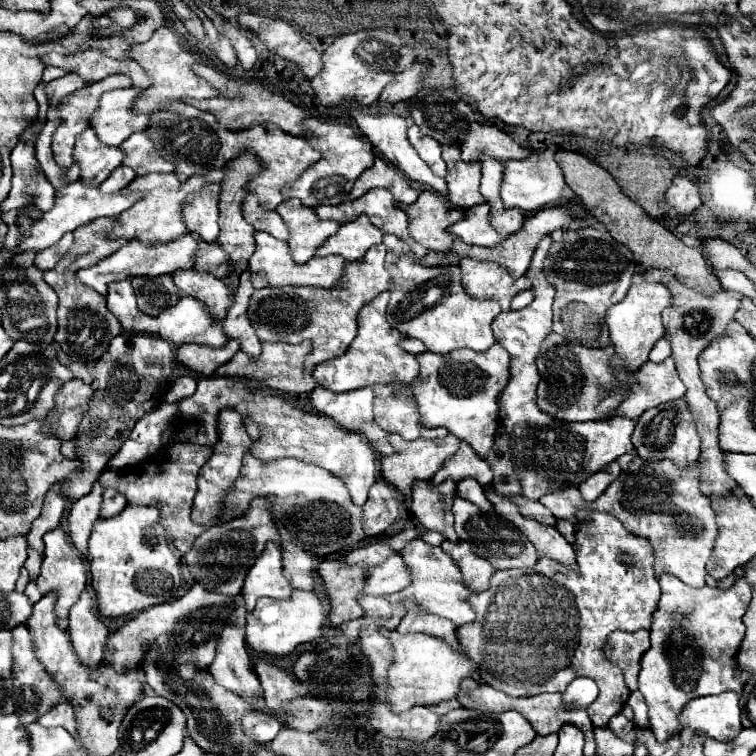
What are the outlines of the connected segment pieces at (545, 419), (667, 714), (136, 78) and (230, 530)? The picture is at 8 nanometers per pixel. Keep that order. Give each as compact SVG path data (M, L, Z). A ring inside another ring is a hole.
M545 236L531 260L527 276L531 278L535 300L517 312L501 312L493 322L493 332L497 342L511 356L511 378L503 388L499 398L499 420L509 434L511 462L521 484L521 494L529 500L539 500L547 492L557 492L563 488L577 488L579 482L587 480L587 476L603 470L607 464L617 460L623 454L635 454L631 444L631 434L635 428L635 420L625 416L613 416L605 420L589 420L589 422L563 422L537 406L537 384L541 380L535 358L539 354L541 342L551 332L551 306L555 290L547 284L543 276L543 260L547 256L549 246L553 244L551 236Z
M661 576L661 600L659 608L653 614L653 626L651 626L651 648L641 658L641 672L639 672L639 692L645 698L645 704L649 708L649 728L659 738L659 742L667 742L667 738L675 736L679 732L679 712L683 706L699 696L709 694L721 694L727 690L741 692L749 674L739 670L735 656L739 652L741 640L745 636L745 624L743 614L751 602L751 588L745 582L745 578L739 578L733 588L719 590L719 588L691 588L683 584L675 576Z
M83 50L71 56L61 56L61 54L51 52L43 56L43 62L51 66L59 66L67 72L75 72L87 82L95 82L111 74L127 74L135 82L135 88L143 90L145 86L151 86L151 78L147 78L147 74L137 62L133 62L131 58L115 60L115 58L105 56L99 50Z
M259 498L249 502L249 508L243 512L241 518L211 526L201 536L197 536L193 548L185 554L185 564L189 566L189 572L195 582L199 582L205 590L237 598L247 570L255 564L255 558L263 552L267 542L279 542L279 532L269 514L269 502Z

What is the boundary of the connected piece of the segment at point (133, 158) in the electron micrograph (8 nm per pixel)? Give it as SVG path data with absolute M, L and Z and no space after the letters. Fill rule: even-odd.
M135 132L131 138L127 138L119 150L123 150L123 166L131 166L137 176L149 174L149 172L159 172L159 174L169 174L173 172L173 164L165 158L159 156L159 152L153 146L153 140L145 132Z

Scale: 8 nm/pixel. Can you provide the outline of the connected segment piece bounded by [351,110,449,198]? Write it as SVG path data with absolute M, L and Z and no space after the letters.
M353 110L351 116L355 118L357 126L361 128L361 132L369 138L369 142L395 166L399 168L405 176L409 176L411 180L415 182L421 182L421 184L429 184L435 192L439 192L443 198L449 198L449 190L447 190L447 184L443 178L437 178L429 166L419 158L419 154L415 152L415 148L409 144L409 138L407 138L407 122L399 116L369 116L365 114L363 110Z

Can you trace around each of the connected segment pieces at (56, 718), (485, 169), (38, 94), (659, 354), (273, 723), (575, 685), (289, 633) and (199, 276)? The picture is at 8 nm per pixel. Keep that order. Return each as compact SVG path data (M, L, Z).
M61 702L57 706L53 706L47 714L39 716L37 720L41 726L49 728L49 726L61 726L61 728L67 728L69 732L75 730L75 710L69 702Z
M483 156L481 158L481 194L485 198L499 198L499 188L501 188L501 180L503 180L503 164L495 158Z
M39 82L39 86L35 88L35 100L37 100L37 104L39 104L39 122L41 122L41 126L45 124L45 112L47 112L47 98L45 98L45 82Z
M661 338L661 340L653 346L653 350L651 350L651 354L649 354L649 360L651 360L651 362L663 362L667 356L669 356L669 342L667 342L665 338Z
M247 712L241 718L241 728L243 728L245 736L249 736L251 740L255 740L259 744L271 742L277 736L277 732L281 730L277 720L273 720L267 714L261 714L261 712L259 714L257 712Z
M575 678L563 696L563 708L571 710L574 706L588 707L598 696L599 688L591 678Z
M293 590L289 600L273 600L273 598L261 598L253 612L245 616L247 634L245 642L251 650L257 654L269 654L269 656L287 656L291 654L299 644L311 642L313 638L321 636L327 626L327 604L319 600L313 592Z
M177 270L173 274L173 282L179 288L181 294L191 296L207 306L207 312L215 320L223 320L233 296L225 282L209 272L197 272L197 270Z

